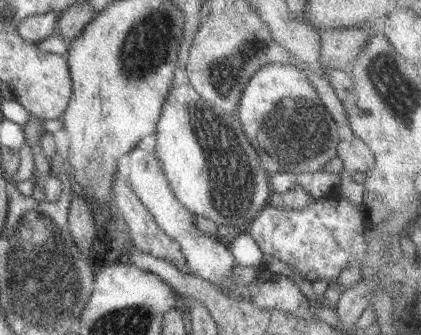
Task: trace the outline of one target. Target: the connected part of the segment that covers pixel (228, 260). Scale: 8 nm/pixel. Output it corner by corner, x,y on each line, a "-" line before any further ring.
137,146
127,154
125,161
131,166
129,182
131,182
130,186
135,194
135,199
143,204
146,214
153,216
155,223
163,232
179,244
189,267
189,273
211,282
219,289
219,292
227,295
234,303
237,301
251,303
248,284
241,286
235,283
234,266
237,264
235,264
232,251
227,248
226,241
215,240
215,238
211,238
211,235
207,236
197,230
197,224
193,222
195,215
191,214
175,196
159,167
159,161
155,159
155,155
145,148

